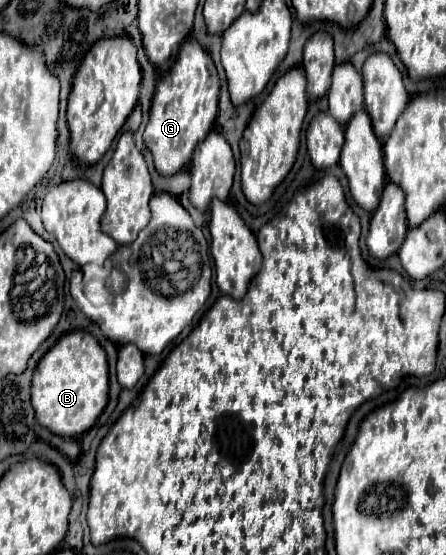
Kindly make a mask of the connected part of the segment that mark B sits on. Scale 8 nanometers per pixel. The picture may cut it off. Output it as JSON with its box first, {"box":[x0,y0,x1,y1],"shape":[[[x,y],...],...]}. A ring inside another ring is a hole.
{"box":[31,330,107,438],"shape":[[[83,330],[63,334],[59,342],[39,360],[31,380],[31,402],[39,424],[49,428],[53,434],[67,438],[79,438],[95,424],[107,404],[107,392],[107,354],[97,338]]]}

